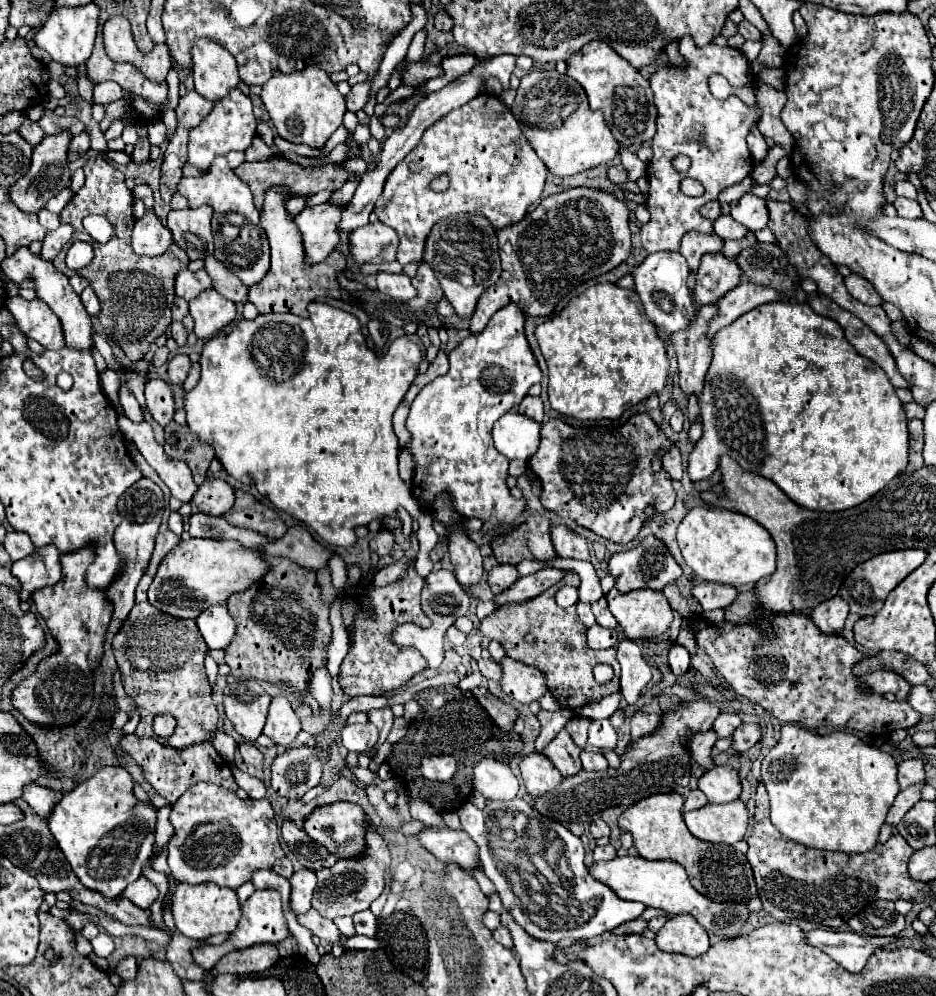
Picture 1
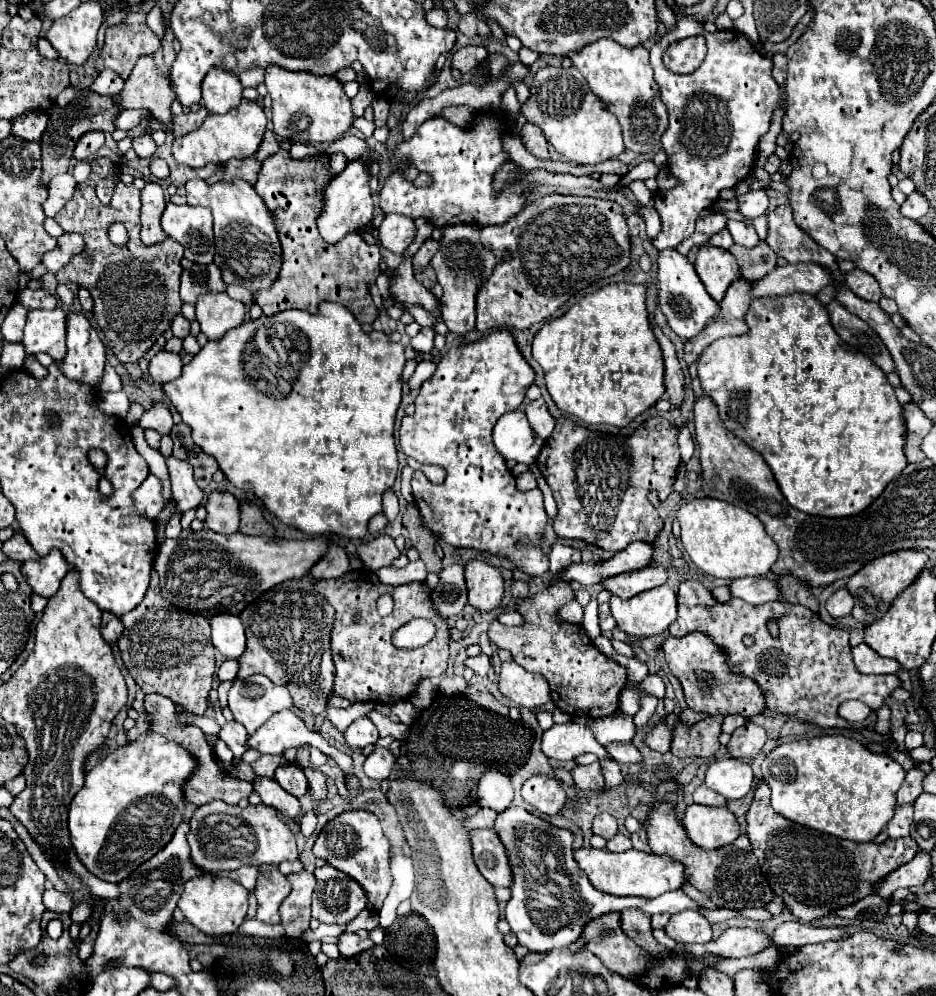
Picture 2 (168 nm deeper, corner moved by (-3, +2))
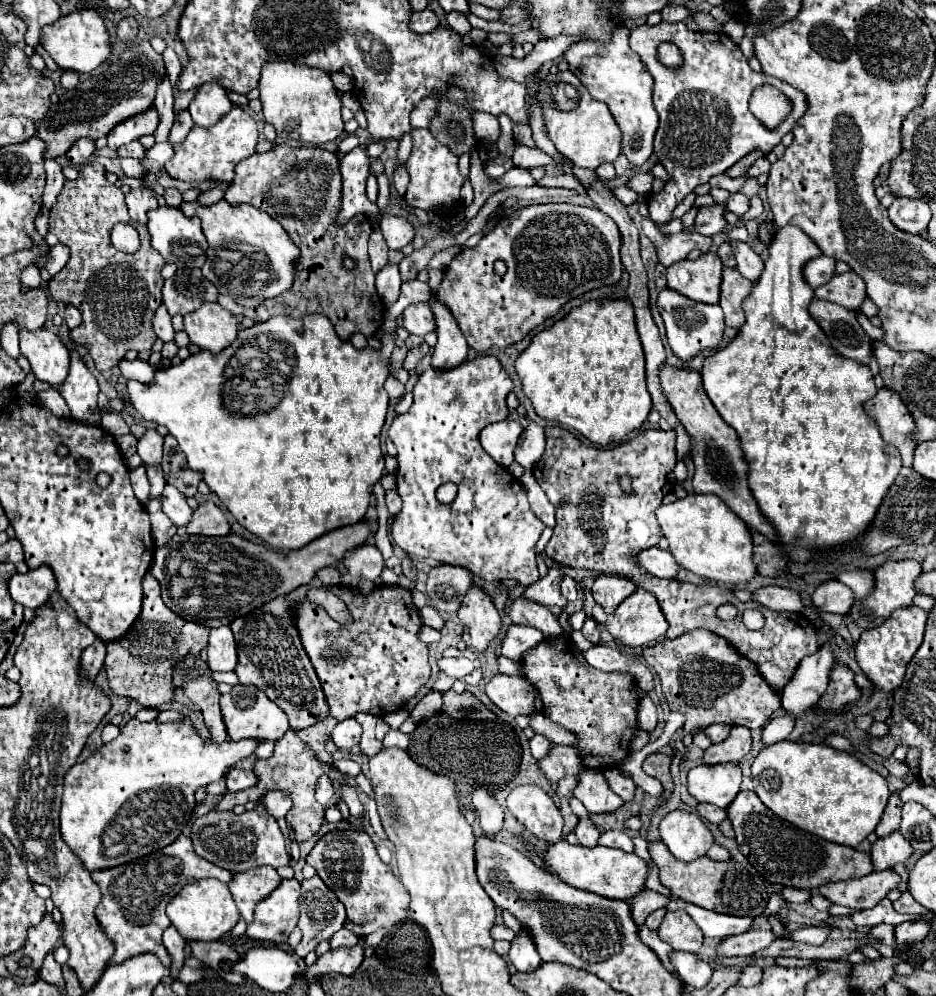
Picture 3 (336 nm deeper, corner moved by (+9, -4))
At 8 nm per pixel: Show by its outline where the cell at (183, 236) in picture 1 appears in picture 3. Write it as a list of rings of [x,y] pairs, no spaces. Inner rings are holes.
[[[167,206],[149,210],[147,216],[149,216],[147,228],[151,234],[151,246],[165,258],[165,262],[173,262],[179,266],[189,266],[189,268],[201,268],[205,264],[207,240],[203,238],[201,222],[197,216],[187,218],[187,216],[183,216],[181,210],[167,208]]]

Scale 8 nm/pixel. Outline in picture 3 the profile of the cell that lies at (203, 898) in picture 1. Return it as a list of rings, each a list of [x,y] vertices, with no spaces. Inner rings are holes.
[[[207,878],[193,884],[187,884],[169,904],[167,904],[167,916],[171,924],[177,928],[177,932],[185,940],[219,940],[223,934],[227,934],[239,920],[239,910],[233,902],[233,896],[227,888],[227,884]]]

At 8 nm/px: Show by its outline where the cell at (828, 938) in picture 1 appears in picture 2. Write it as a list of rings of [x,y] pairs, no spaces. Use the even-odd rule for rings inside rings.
[[[783,922],[775,928],[771,940],[775,946],[805,946],[839,938],[843,938],[843,932],[839,928],[819,928],[803,922]]]

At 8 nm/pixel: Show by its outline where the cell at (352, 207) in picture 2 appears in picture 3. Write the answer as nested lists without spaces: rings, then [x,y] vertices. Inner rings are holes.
[[[353,148],[347,152],[339,162],[341,178],[343,178],[343,190],[341,190],[341,208],[335,218],[335,226],[347,224],[353,216],[373,212],[377,218],[379,208],[367,200],[365,196],[365,182],[369,176],[369,156],[365,148]]]

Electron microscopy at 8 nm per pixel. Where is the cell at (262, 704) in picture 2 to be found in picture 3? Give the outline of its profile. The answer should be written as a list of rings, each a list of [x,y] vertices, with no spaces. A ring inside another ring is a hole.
[[[237,684],[231,688],[229,694],[223,694],[221,696],[221,714],[223,714],[223,722],[227,726],[231,740],[257,738],[257,740],[275,742],[289,730],[287,714],[283,710],[279,710],[275,706],[275,702],[271,702],[263,694],[263,690],[259,690],[257,686],[251,686],[251,684]]]

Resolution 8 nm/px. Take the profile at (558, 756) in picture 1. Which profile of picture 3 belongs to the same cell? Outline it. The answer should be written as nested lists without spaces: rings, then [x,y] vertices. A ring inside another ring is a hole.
[[[583,768],[581,774],[577,776],[577,786],[573,790],[573,796],[581,800],[587,812],[591,814],[613,812],[623,804],[623,800],[607,786],[603,772],[587,770],[587,768]]]

